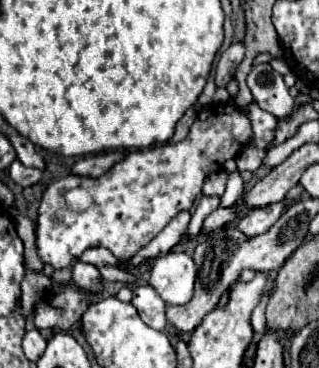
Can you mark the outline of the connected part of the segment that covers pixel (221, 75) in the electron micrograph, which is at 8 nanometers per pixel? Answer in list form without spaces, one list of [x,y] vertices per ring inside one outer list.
[[[233,43],[227,51],[221,53],[221,59],[215,69],[215,83],[217,87],[227,87],[233,79],[237,65],[243,61],[243,43]]]

